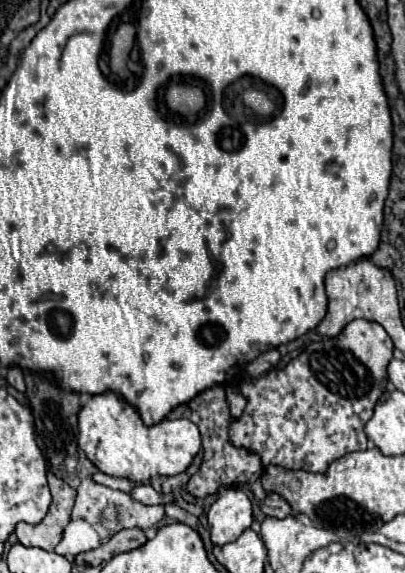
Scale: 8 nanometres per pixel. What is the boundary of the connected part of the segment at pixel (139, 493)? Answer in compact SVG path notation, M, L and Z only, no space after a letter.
M133 483L133 489L129 493L135 501L145 503L145 505L167 505L173 503L173 495L165 495L165 493L157 493L149 483Z

